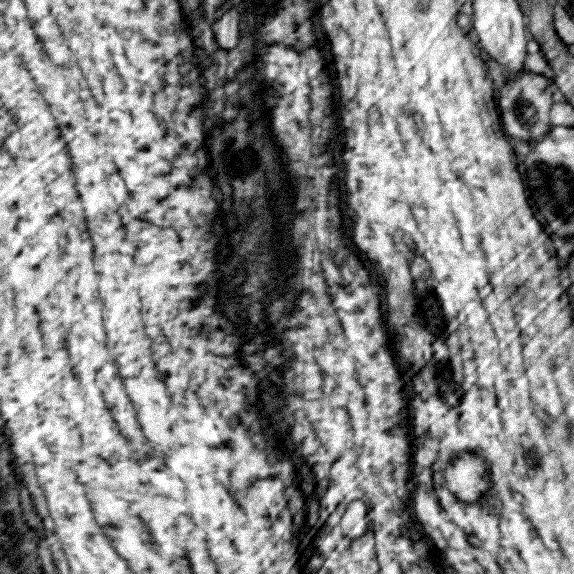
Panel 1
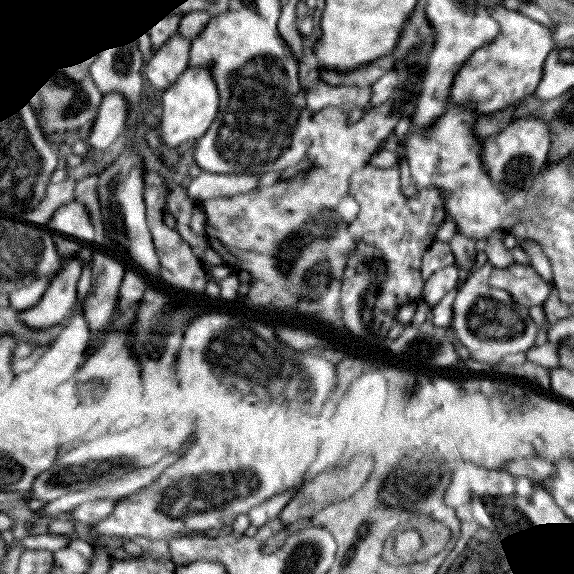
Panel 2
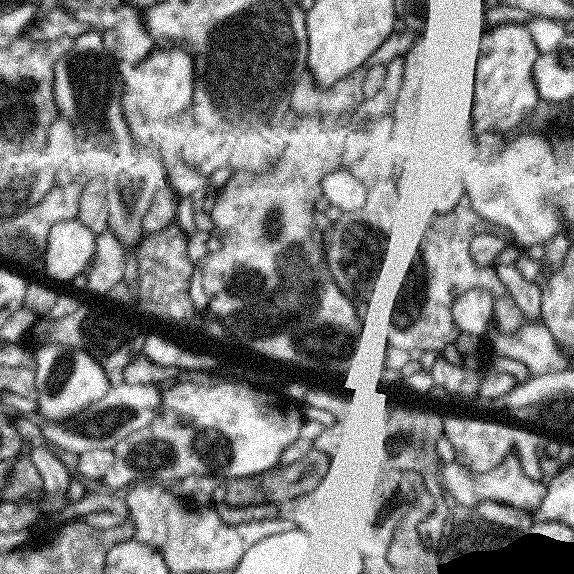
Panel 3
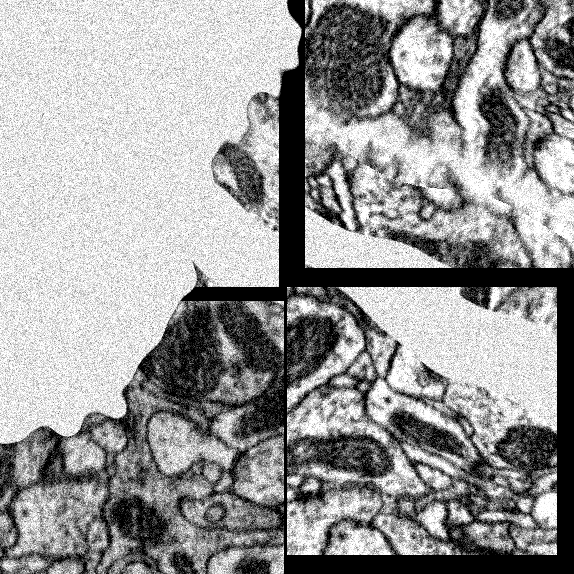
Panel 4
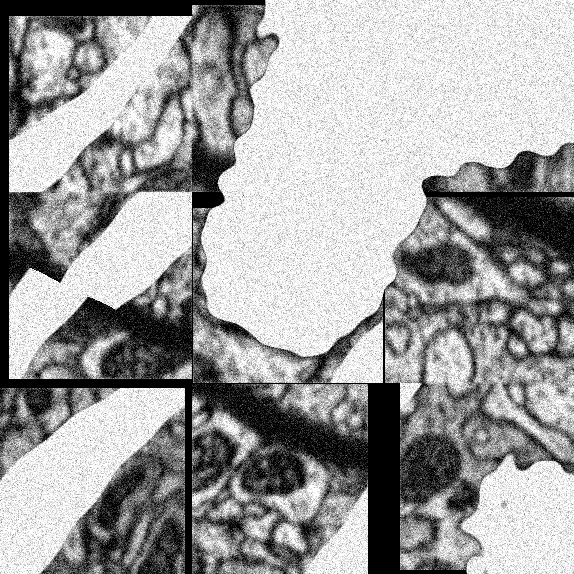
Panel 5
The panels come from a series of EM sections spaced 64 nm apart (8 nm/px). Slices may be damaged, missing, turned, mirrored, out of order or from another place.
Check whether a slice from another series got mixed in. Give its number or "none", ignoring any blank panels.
1

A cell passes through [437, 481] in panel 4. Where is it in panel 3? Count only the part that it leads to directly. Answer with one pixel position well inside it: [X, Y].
[93, 465]

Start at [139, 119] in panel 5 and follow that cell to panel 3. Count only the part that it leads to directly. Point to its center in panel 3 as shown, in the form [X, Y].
[480, 440]

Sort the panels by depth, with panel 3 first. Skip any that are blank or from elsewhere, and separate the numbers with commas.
3, 4, 2, 5

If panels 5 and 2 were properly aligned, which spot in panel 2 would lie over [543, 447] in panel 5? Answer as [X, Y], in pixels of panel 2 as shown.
[296, 495]

